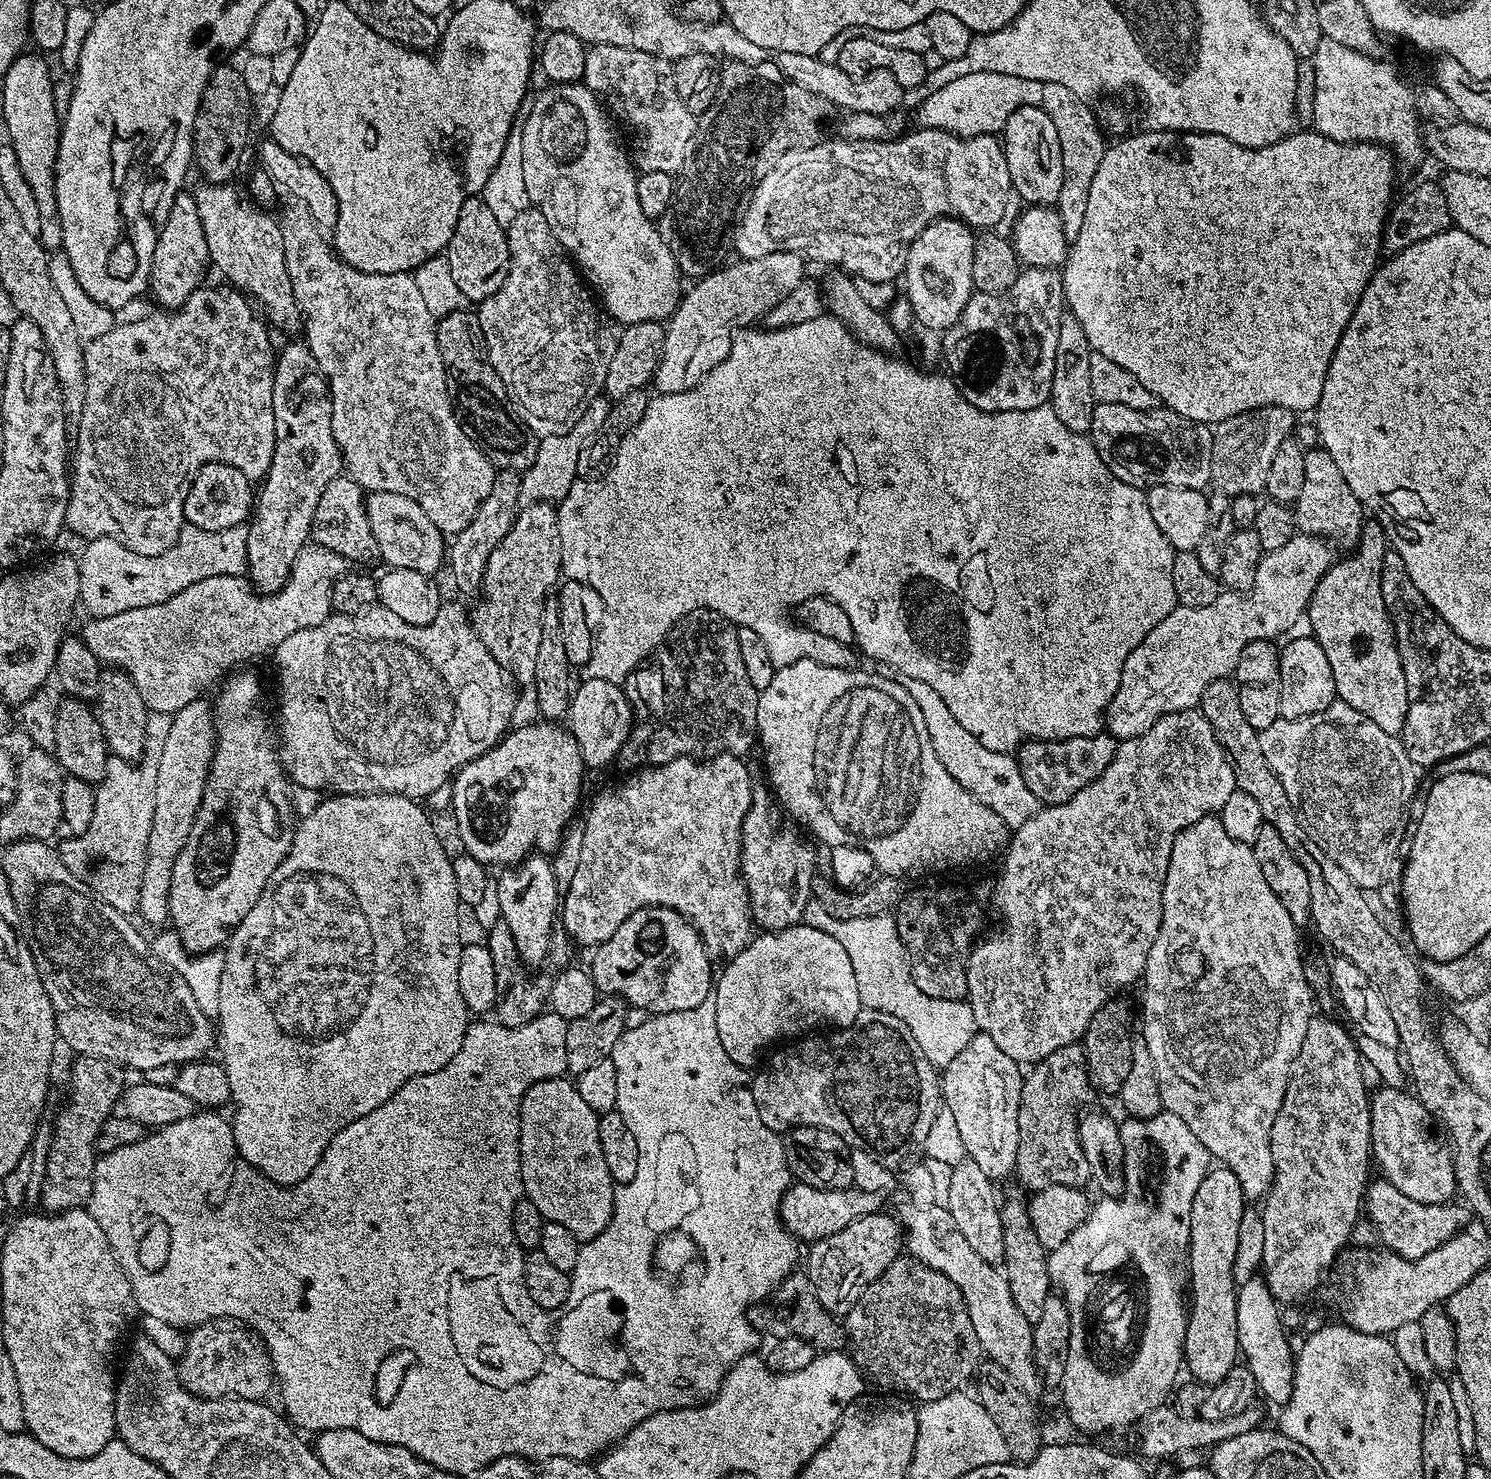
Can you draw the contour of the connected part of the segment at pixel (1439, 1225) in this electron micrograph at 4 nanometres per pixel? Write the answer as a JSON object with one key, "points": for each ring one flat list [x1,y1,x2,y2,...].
{"points":[[1383,1178,1373,1179,1366,1188,1366,1212,1372,1215,1376,1223,1376,1232,1384,1240,1392,1240,1391,1251,1400,1253,1402,1258,1417,1260,1422,1254,1428,1254,1459,1232,1469,1223,1470,1216,1463,1207,1455,1208,1455,1203,1423,1204,1406,1198,1402,1190]]}

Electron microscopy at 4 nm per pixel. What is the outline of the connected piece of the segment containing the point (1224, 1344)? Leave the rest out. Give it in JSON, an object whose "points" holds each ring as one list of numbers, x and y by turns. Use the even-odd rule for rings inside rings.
{"points":[[1212,1166,1208,1169,1193,1206,1190,1207,1188,1280,1192,1283,1192,1309,1187,1309,1183,1363,1192,1371,1191,1379,1211,1386,1238,1364,1238,1338,1235,1330,1237,1285,1232,1273,1238,1245,1239,1220,1246,1209,1246,1197,1238,1178,1230,1169]]}

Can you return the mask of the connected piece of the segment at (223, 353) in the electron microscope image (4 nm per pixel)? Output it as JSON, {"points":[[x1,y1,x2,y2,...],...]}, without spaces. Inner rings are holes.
{"points":[[231,286,208,287,196,288,194,294,190,294,190,298,186,298,186,302,180,308,170,311,160,308,148,315,145,320,132,320,129,324,117,323,100,338,87,341,84,349,84,405,82,414,78,417,77,424,80,425,76,430,74,428,70,487,64,505,64,522,67,531,77,532,78,535,84,536,83,538,109,536,112,540,120,541,122,546,134,550,134,554,143,556,166,554,166,550,170,550,170,546,178,542,178,534,186,522,184,519,185,494,188,492,191,479,202,465,234,466,242,470,242,474,249,482,260,482,267,476,276,445,274,414,272,413,272,383,274,382,272,372,276,369,277,353,274,348,272,352,272,340,268,337,269,329,242,292]]}

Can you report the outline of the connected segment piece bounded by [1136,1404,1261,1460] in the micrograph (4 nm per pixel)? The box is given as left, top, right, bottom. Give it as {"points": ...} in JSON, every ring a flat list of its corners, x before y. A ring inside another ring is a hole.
{"points":[[1168,1404,1155,1407,1137,1421,1136,1430,1138,1430,1141,1452,1139,1455,1149,1456,1152,1460,1164,1460,1167,1456,1180,1456,1183,1452,1202,1448,1208,1450,1222,1441,1229,1441,1230,1438,1238,1437,1239,1434,1249,1433,1252,1428,1259,1427,1260,1414,1252,1408,1244,1409,1214,1421,1202,1419,1199,1416,1180,1415]]}

